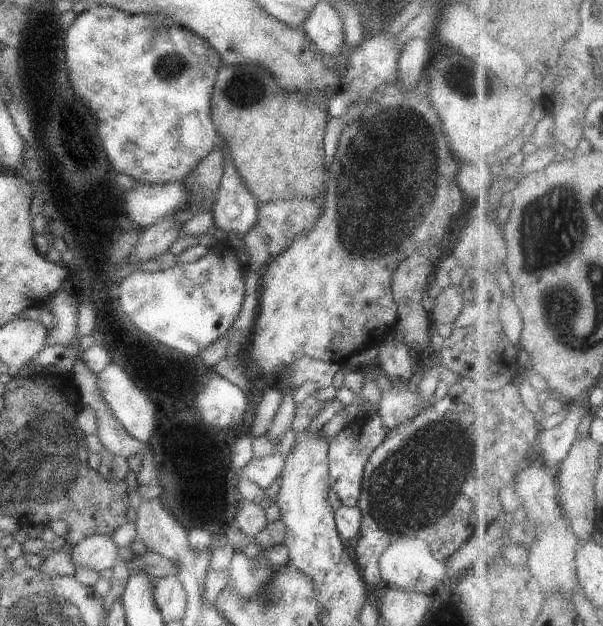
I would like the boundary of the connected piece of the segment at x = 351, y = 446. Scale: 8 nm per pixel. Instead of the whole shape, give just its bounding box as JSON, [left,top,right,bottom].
[328,411,388,507]

